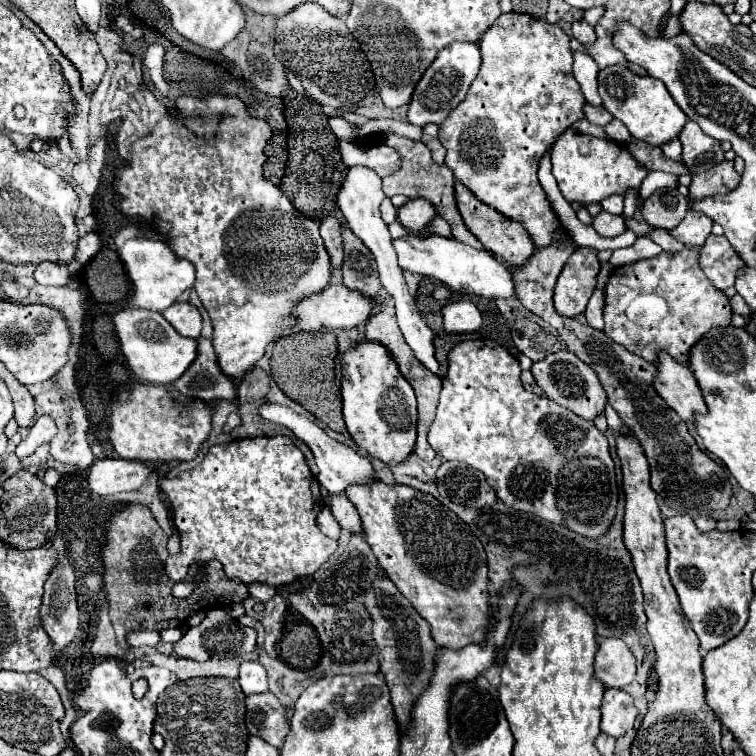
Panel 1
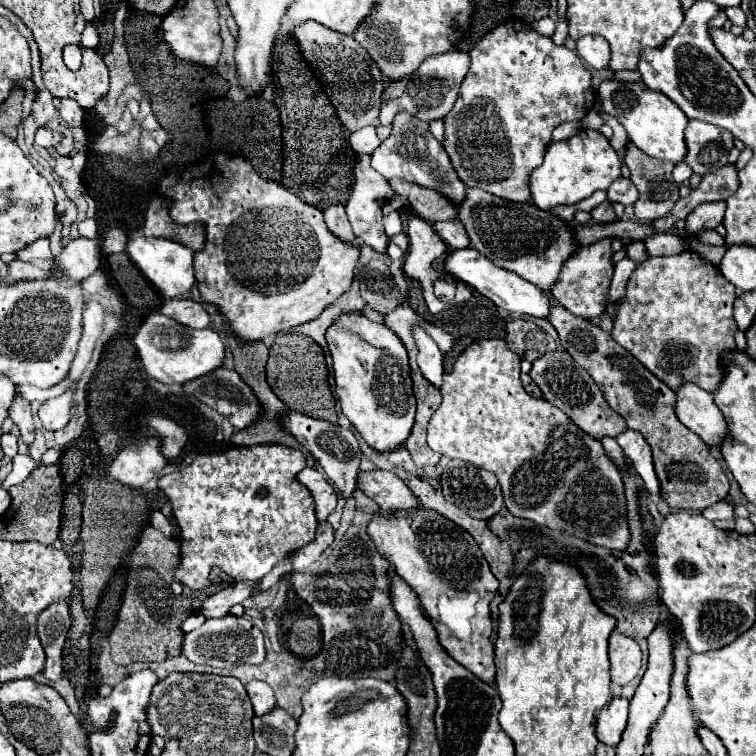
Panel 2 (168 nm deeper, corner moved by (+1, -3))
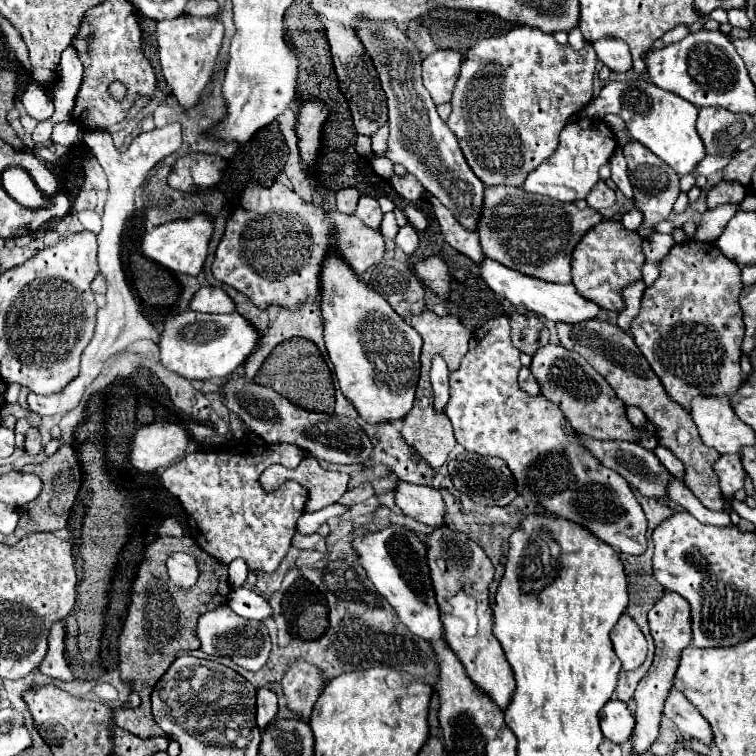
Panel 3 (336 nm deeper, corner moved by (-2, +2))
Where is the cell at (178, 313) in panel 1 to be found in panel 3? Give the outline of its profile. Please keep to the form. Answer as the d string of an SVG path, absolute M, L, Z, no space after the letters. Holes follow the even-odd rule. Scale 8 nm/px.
M200 288L192 302L190 302L190 310L194 312L208 312L208 314L226 314L226 312L234 312L234 302L228 298L228 294L224 294L224 290L220 288Z

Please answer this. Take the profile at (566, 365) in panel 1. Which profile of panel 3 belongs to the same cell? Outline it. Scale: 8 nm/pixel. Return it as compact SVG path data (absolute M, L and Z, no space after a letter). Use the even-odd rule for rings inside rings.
M548 344L532 356L530 370L540 382L542 396L552 400L564 412L578 434L598 440L638 440L640 434L628 422L622 400L614 394L610 384L606 384L606 378L600 376L580 354L570 352L560 344Z

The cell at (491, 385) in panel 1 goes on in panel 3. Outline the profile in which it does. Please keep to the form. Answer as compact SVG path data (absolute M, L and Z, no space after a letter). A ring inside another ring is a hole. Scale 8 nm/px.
M500 316L488 320L474 336L458 370L450 372L450 400L444 408L446 416L452 422L454 438L468 452L476 452L480 456L498 456L504 460L516 478L516 492L532 504L542 506L546 512L554 516L568 518L570 522L584 526L596 538L602 538L614 550L624 554L638 556L646 550L646 516L620 474L608 470L596 458L592 458L590 450L580 446L578 434L572 430L568 418L544 396L530 396L518 384L520 372L520 352L510 342L510 324L508 316Z

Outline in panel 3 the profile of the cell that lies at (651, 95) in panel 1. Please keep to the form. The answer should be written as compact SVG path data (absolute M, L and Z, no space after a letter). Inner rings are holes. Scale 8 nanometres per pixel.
M628 80L628 82L608 82L602 92L584 108L584 114L590 118L604 118L606 114L618 114L626 122L626 130L634 140L652 150L678 174L690 174L694 166L706 156L704 144L696 132L698 108L680 96L658 90L648 80Z

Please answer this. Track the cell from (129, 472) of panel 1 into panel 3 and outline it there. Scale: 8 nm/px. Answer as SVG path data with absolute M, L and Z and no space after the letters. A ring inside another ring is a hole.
M154 422L138 428L130 446L130 464L140 472L156 472L184 456L188 434L174 422Z

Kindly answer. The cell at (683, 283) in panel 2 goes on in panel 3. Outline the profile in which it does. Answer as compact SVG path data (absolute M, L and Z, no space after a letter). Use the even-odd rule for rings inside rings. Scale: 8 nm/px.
M686 242L672 246L660 260L658 270L660 276L644 290L640 314L630 326L636 346L672 400L686 410L698 394L732 396L744 380L740 370L740 346L744 338L738 306L738 296L744 288L740 268L724 258L714 244Z

